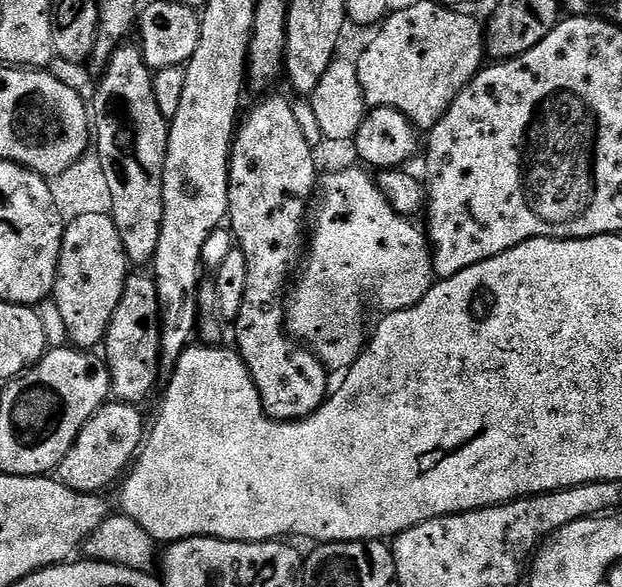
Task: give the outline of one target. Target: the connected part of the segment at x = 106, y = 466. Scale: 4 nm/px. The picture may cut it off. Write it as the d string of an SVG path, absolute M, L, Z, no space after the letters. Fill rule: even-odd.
M116 399L100 405L87 419L83 431L75 439L71 451L63 455L63 463L57 470L56 476L62 485L71 487L76 493L100 494L101 489L108 485L116 486L122 480L123 474L134 464L135 458L141 451L141 446L147 437L147 421L141 414L142 410L136 405L128 405L125 401Z

